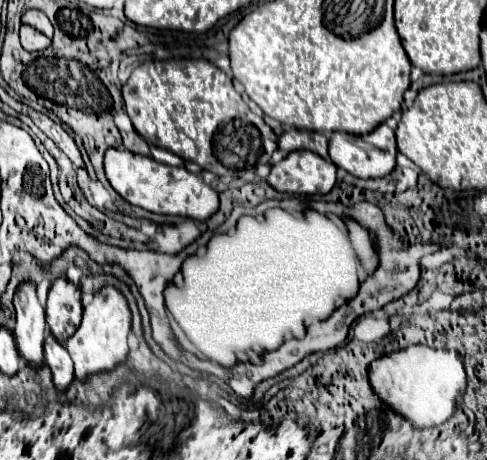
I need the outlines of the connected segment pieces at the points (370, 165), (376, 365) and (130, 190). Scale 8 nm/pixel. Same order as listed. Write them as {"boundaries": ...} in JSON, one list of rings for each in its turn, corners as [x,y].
{"boundaries":[[[[380,124],[376,130],[372,130],[366,136],[334,132],[330,138],[332,162],[358,178],[384,178],[384,176],[388,176],[396,166],[396,154],[398,154],[398,148],[396,148],[394,130],[388,128],[388,124]]],[[[410,346],[372,362],[370,384],[386,404],[392,404],[392,408],[414,426],[424,428],[438,426],[454,414],[458,396],[466,388],[466,372],[462,358],[456,352],[434,350],[428,346]]],[[[110,148],[104,156],[106,176],[112,188],[132,206],[140,206],[148,212],[184,216],[192,220],[208,220],[220,208],[218,192],[208,186],[200,176],[188,172],[186,168],[174,168],[162,162],[156,162],[150,156],[134,154],[130,150]]]]}

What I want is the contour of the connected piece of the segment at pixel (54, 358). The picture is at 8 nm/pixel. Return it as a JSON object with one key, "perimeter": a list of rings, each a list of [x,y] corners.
{"perimeter":[[[50,334],[44,340],[44,360],[52,368],[56,388],[66,390],[72,382],[72,358],[68,356],[68,350]]]}

